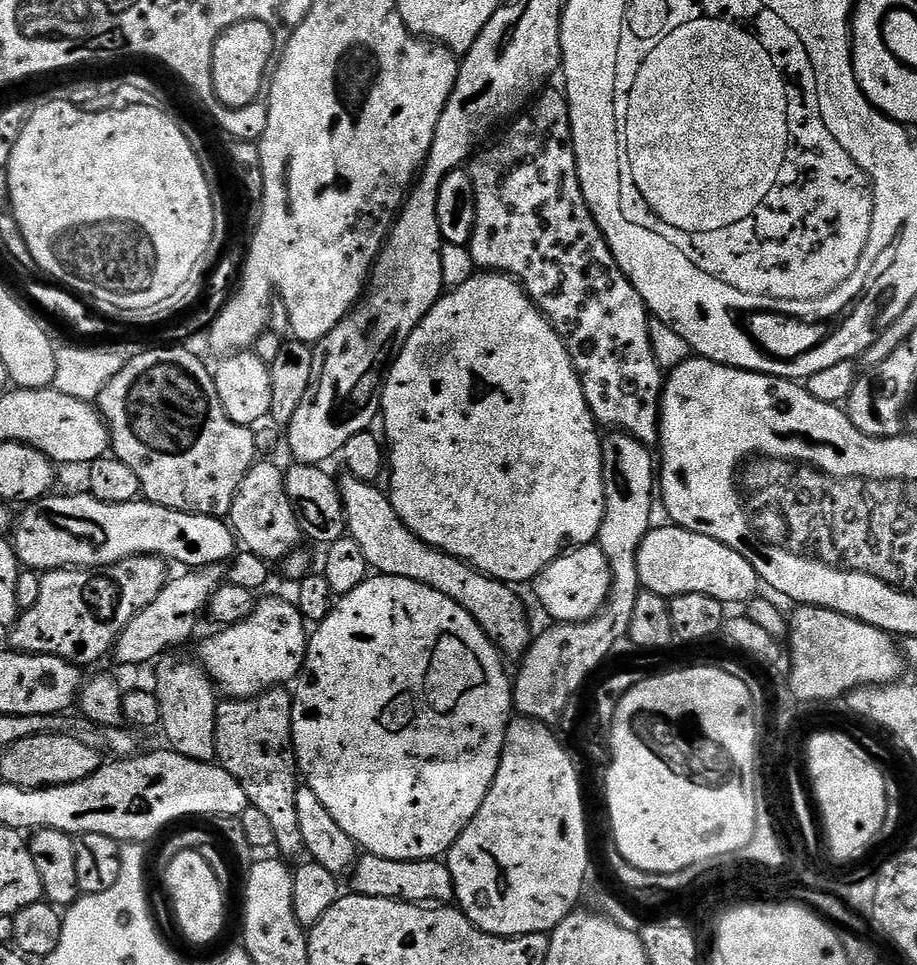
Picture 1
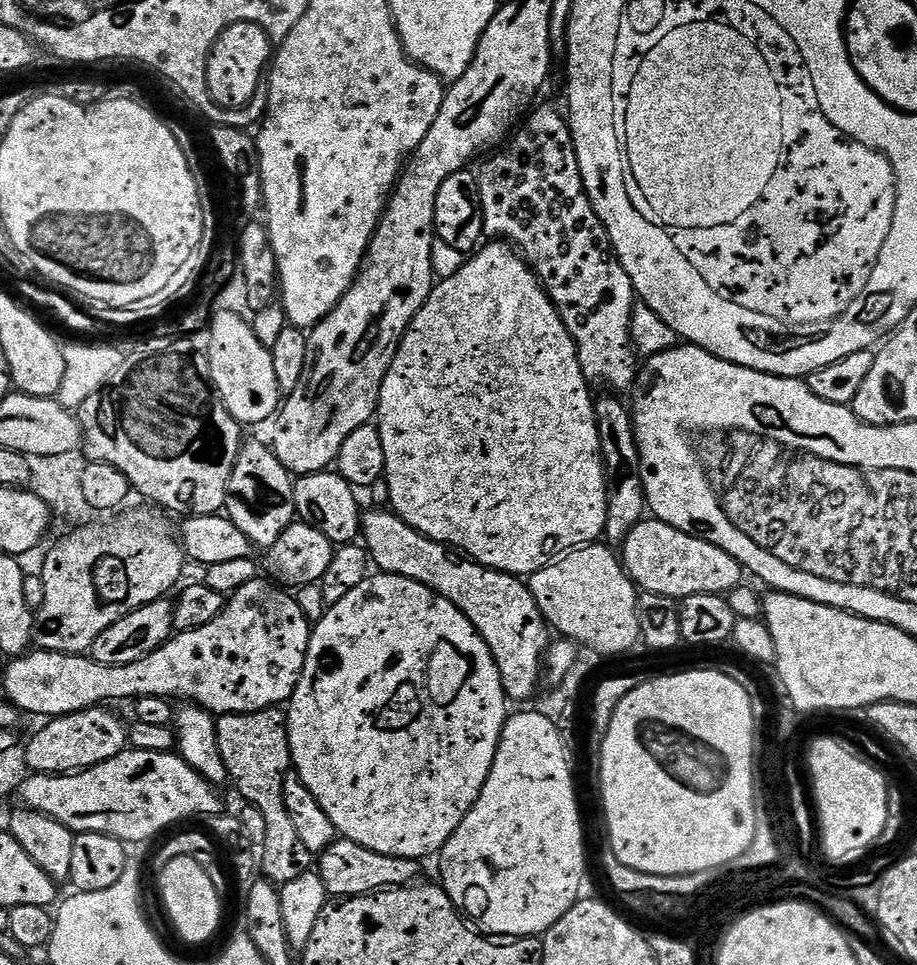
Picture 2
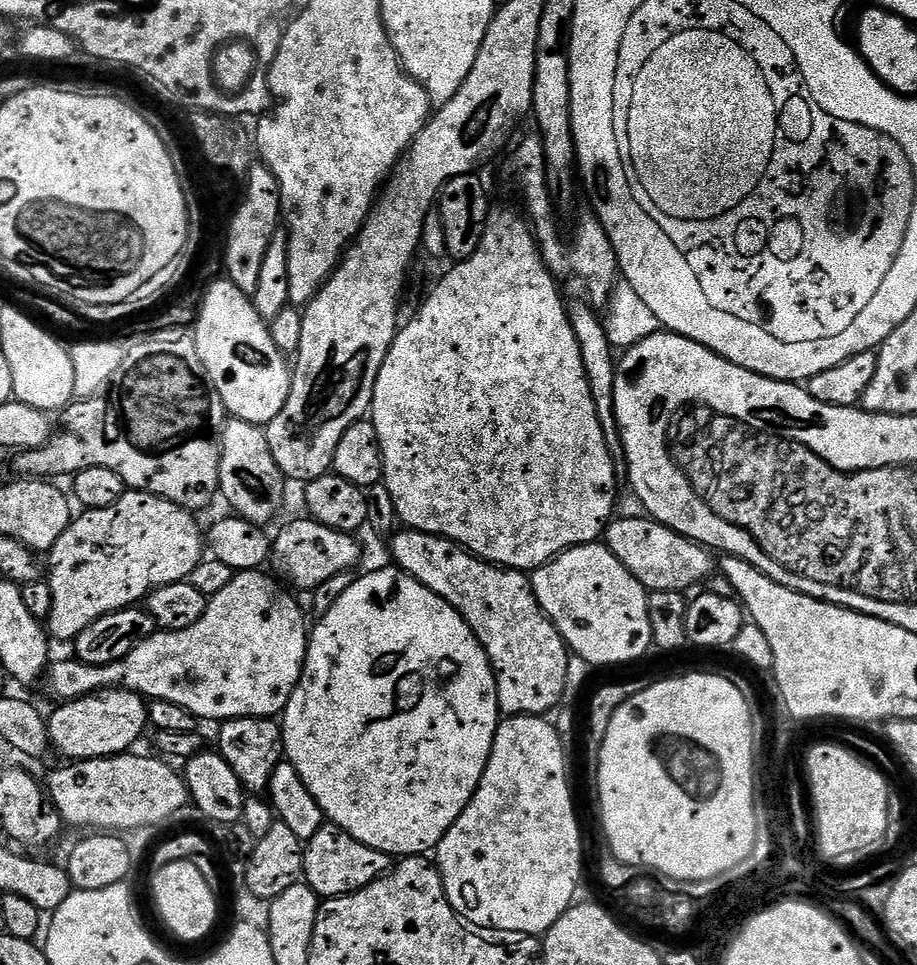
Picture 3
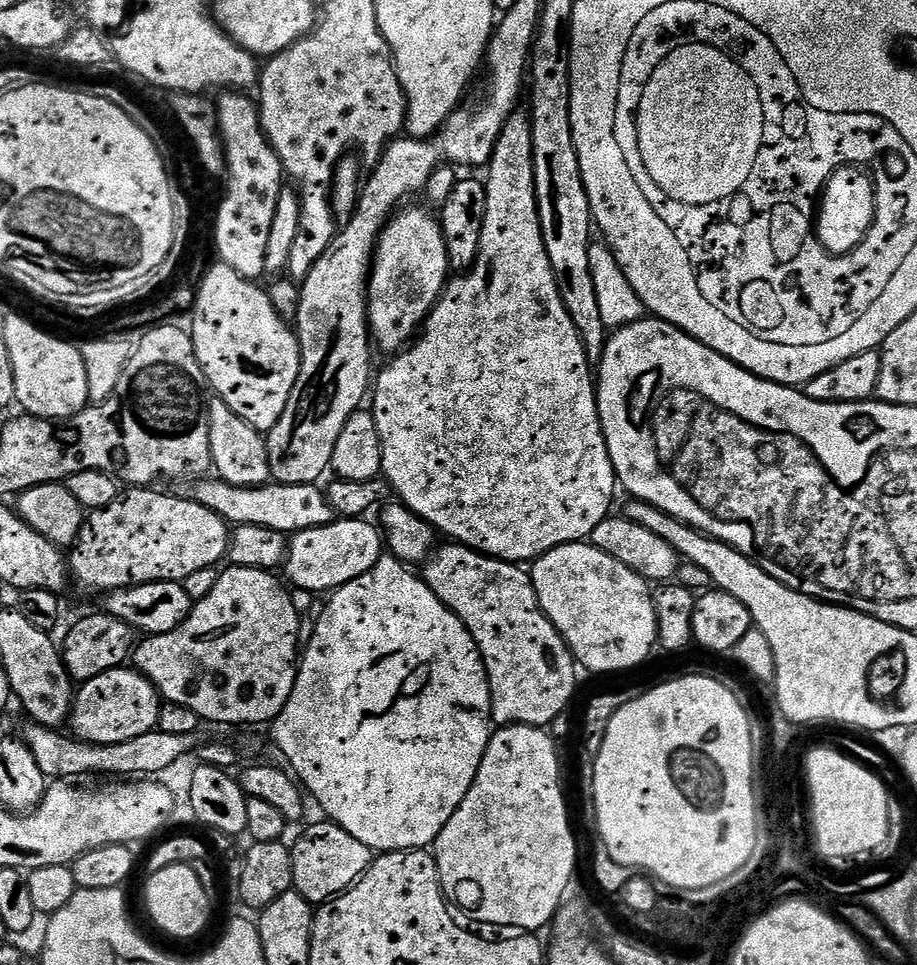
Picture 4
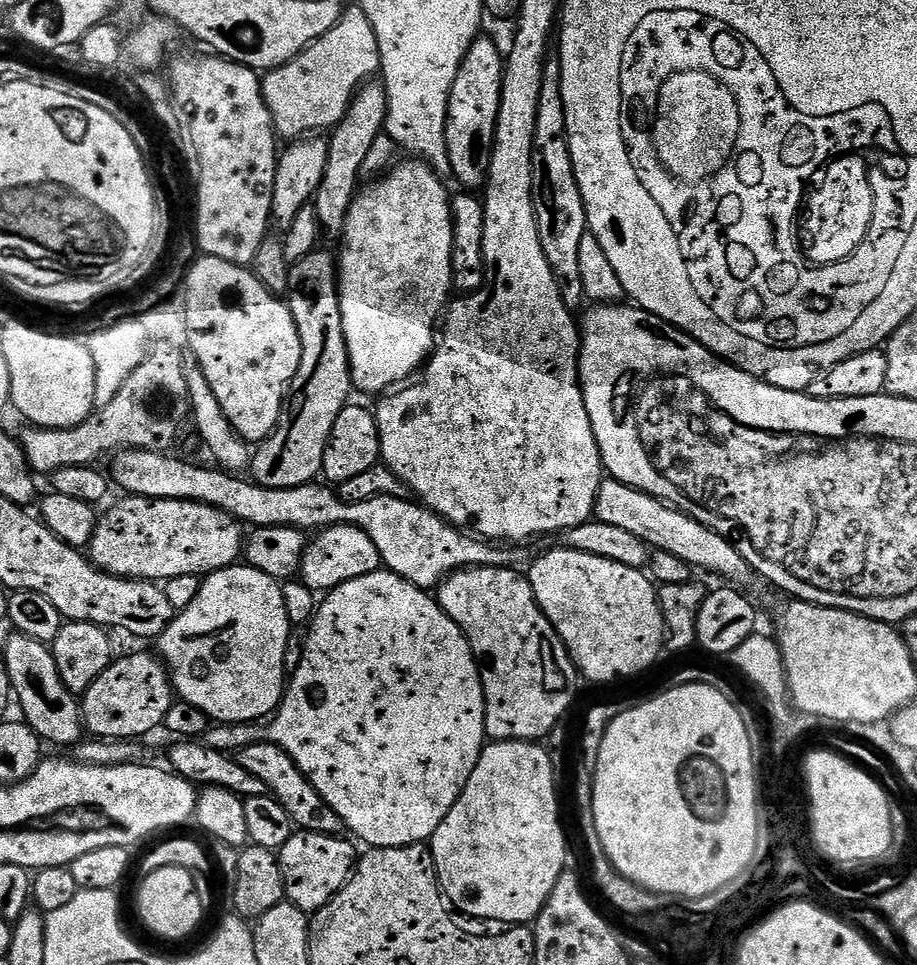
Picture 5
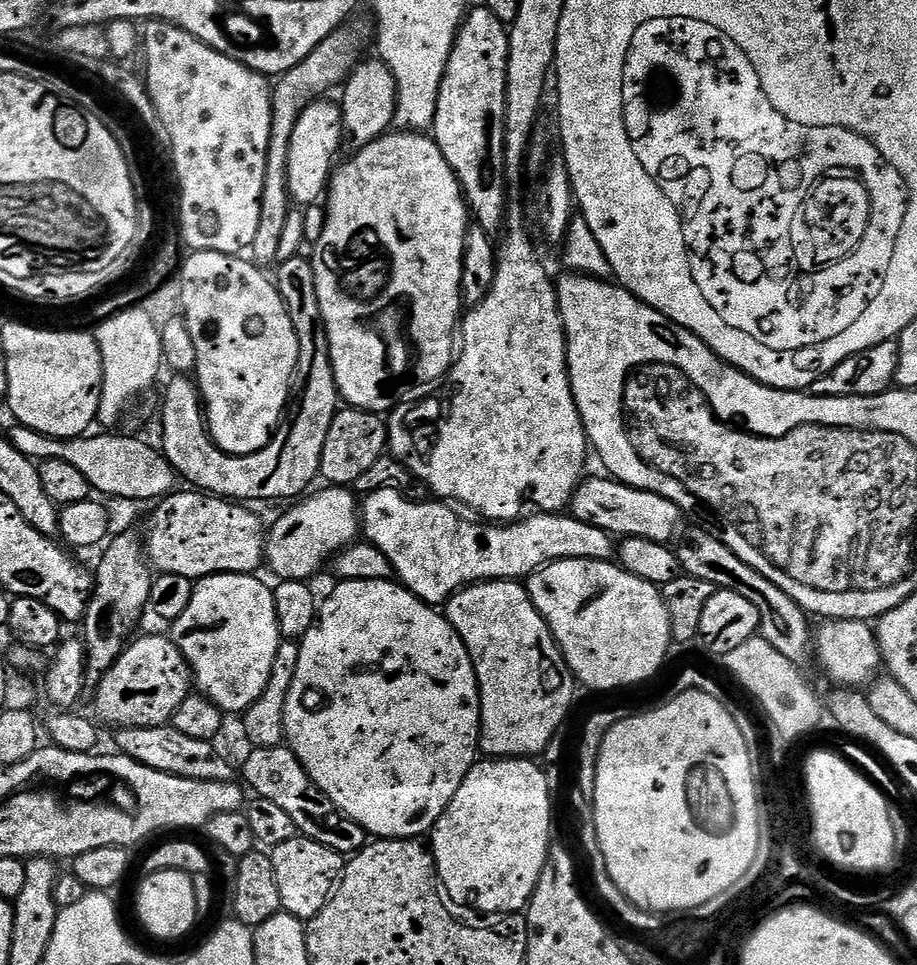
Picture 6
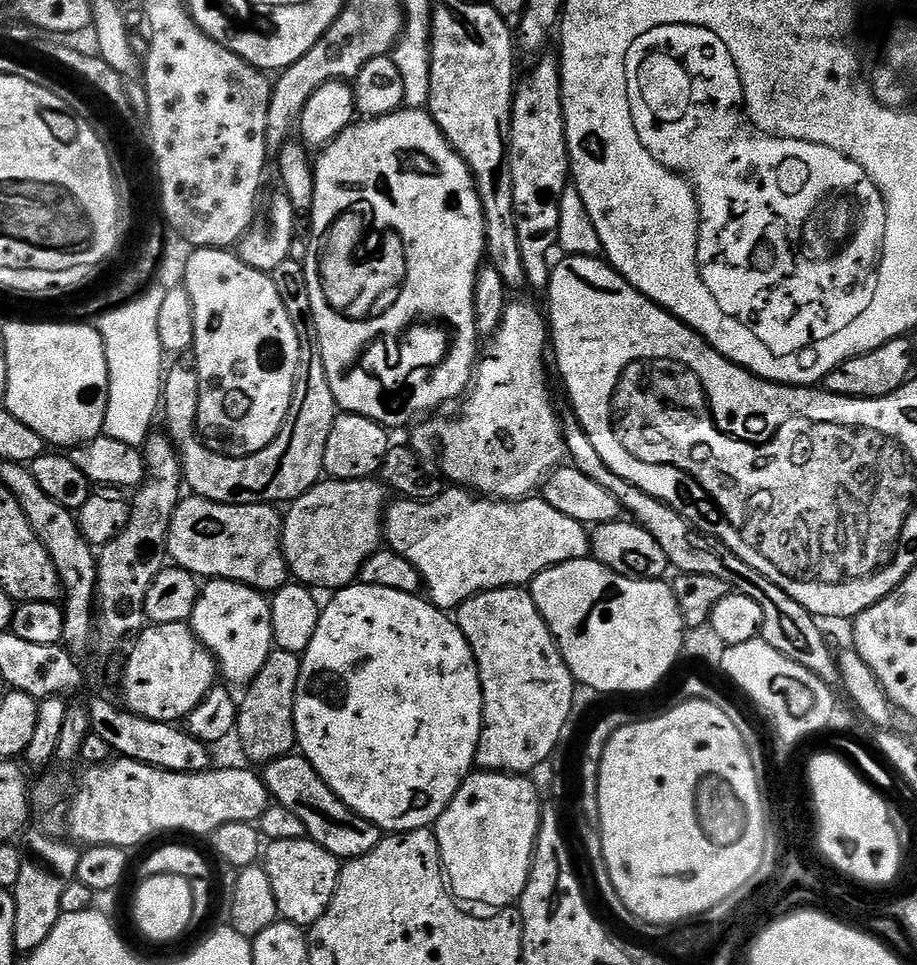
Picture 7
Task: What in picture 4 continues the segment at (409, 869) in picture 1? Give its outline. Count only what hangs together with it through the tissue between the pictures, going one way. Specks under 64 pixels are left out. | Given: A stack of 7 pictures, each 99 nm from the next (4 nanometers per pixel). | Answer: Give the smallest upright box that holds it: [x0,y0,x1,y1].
[291,822,374,906]

